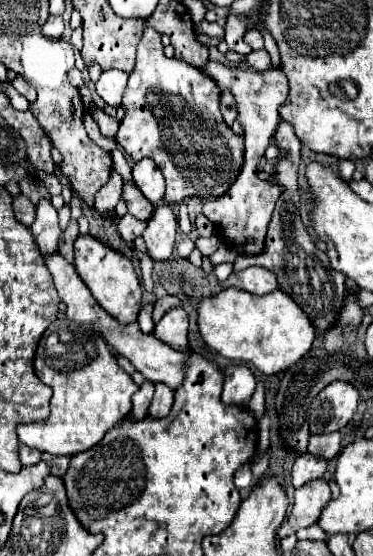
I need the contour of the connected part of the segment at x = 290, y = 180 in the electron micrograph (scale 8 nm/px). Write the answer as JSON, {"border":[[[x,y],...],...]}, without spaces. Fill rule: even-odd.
{"border":[[[281,121],[277,131],[275,131],[275,141],[277,147],[289,153],[287,161],[279,161],[277,165],[277,183],[285,187],[283,197],[277,201],[273,217],[269,221],[269,231],[267,231],[267,241],[263,253],[255,257],[237,257],[233,263],[233,271],[239,273],[247,267],[265,267],[273,271],[281,283],[281,289],[309,315],[313,321],[317,333],[329,329],[339,313],[339,307],[343,303],[345,295],[345,281],[347,277],[343,273],[337,273],[331,269],[327,255],[315,247],[315,239],[309,235],[307,227],[301,221],[299,215],[299,191],[297,191],[297,165],[299,165],[299,155],[301,155],[301,143],[297,141],[293,133],[293,125],[287,121]]]}

